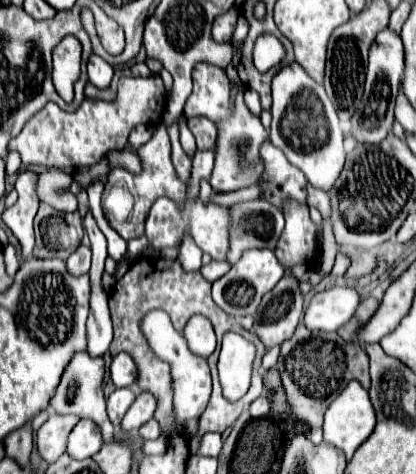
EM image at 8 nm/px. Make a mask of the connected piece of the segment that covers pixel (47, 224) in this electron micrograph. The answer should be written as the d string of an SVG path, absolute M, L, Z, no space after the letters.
M40 203L38 215L34 219L34 229L36 229L34 257L38 259L58 257L66 261L68 255L74 253L84 239L82 217L78 211L60 213L44 203Z

